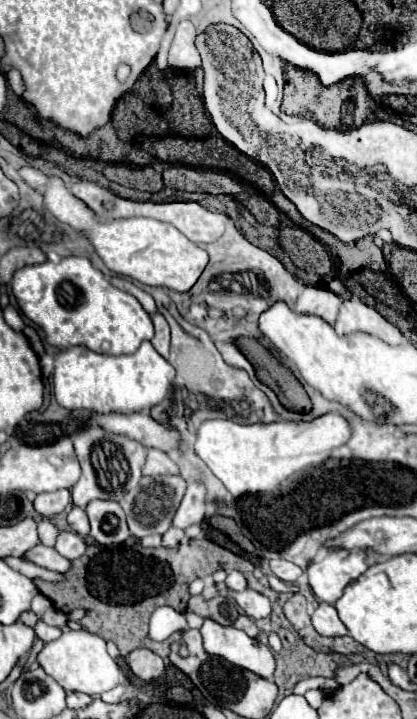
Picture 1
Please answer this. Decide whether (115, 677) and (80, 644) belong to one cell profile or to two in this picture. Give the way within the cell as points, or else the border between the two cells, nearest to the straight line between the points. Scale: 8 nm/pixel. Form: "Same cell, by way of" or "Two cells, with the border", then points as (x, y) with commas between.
Same cell, by way of (98, 659)

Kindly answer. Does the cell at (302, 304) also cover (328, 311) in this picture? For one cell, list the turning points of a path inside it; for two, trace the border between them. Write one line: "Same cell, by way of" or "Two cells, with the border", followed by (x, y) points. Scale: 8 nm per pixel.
Same cell, by way of (324, 304)

